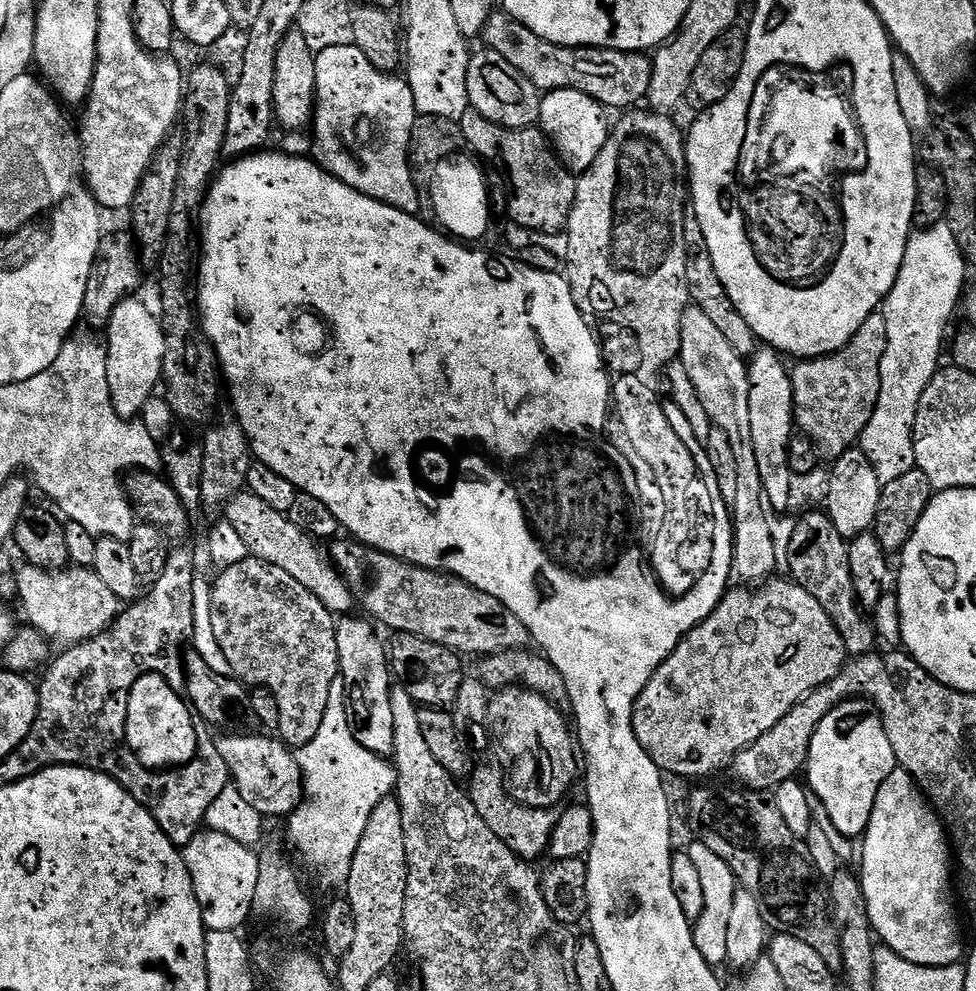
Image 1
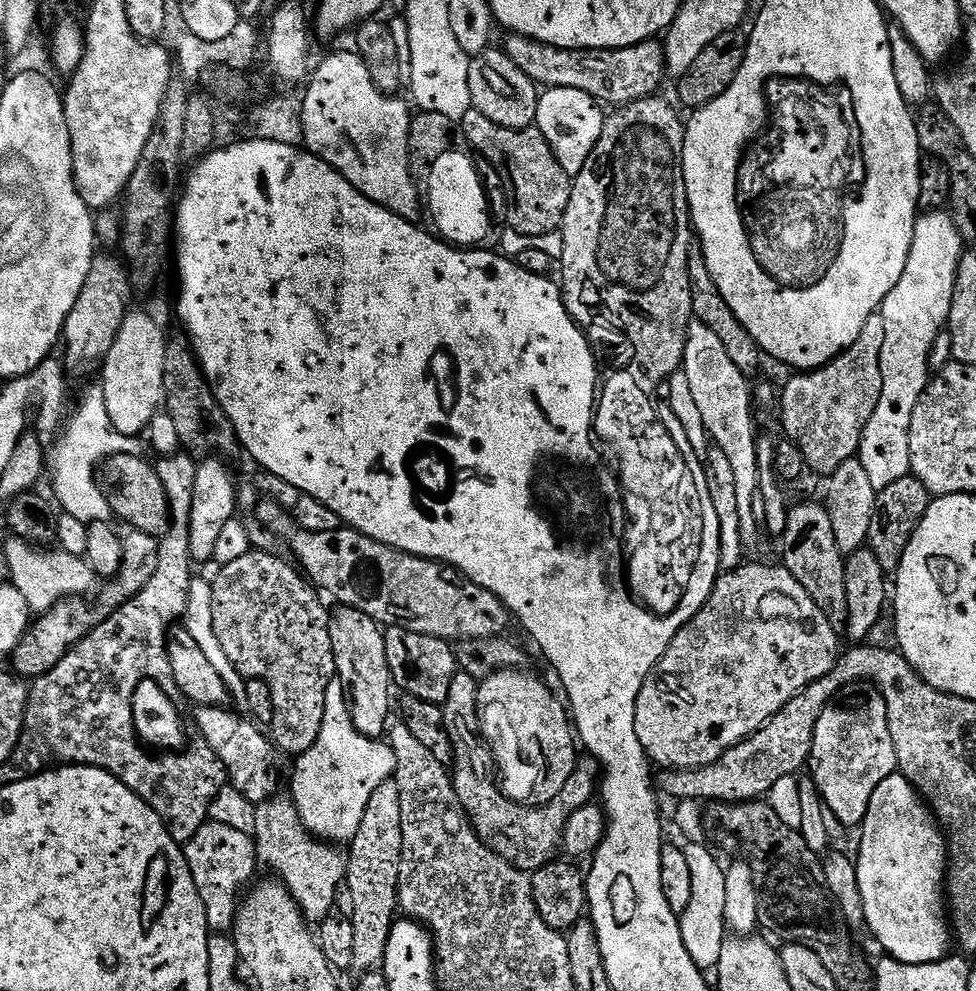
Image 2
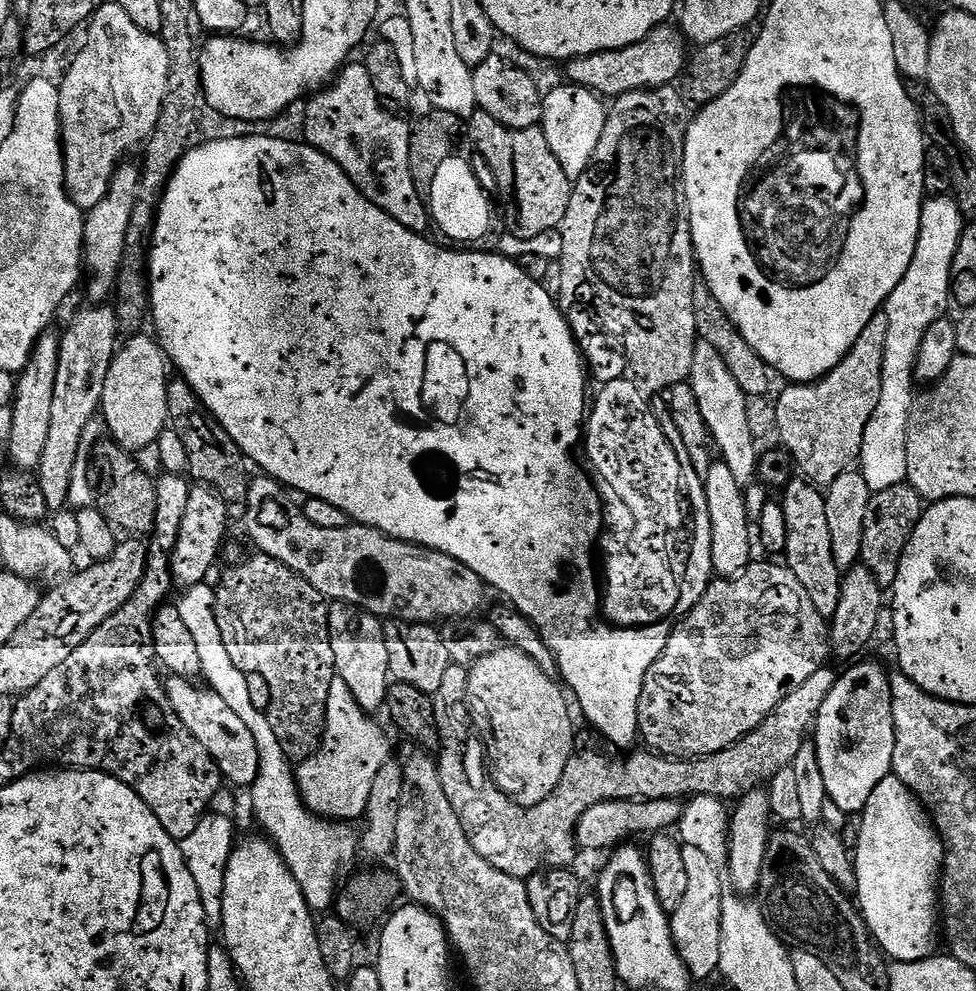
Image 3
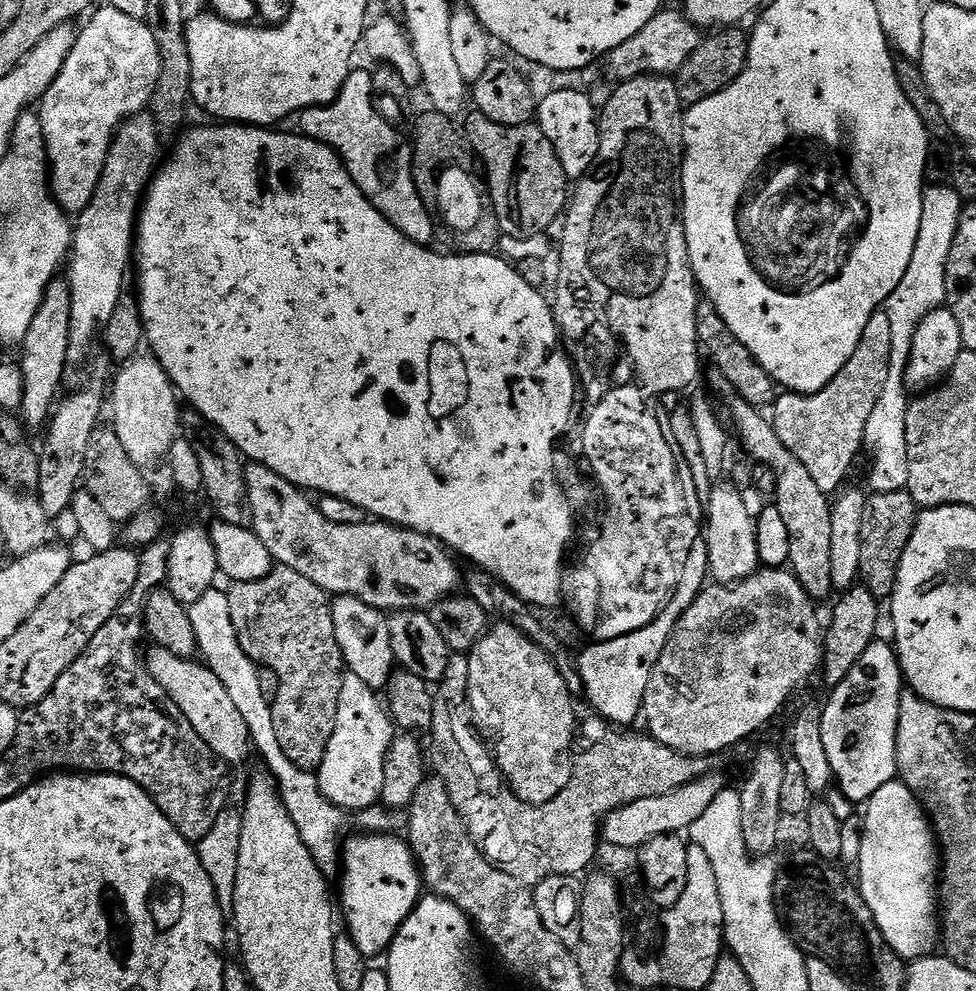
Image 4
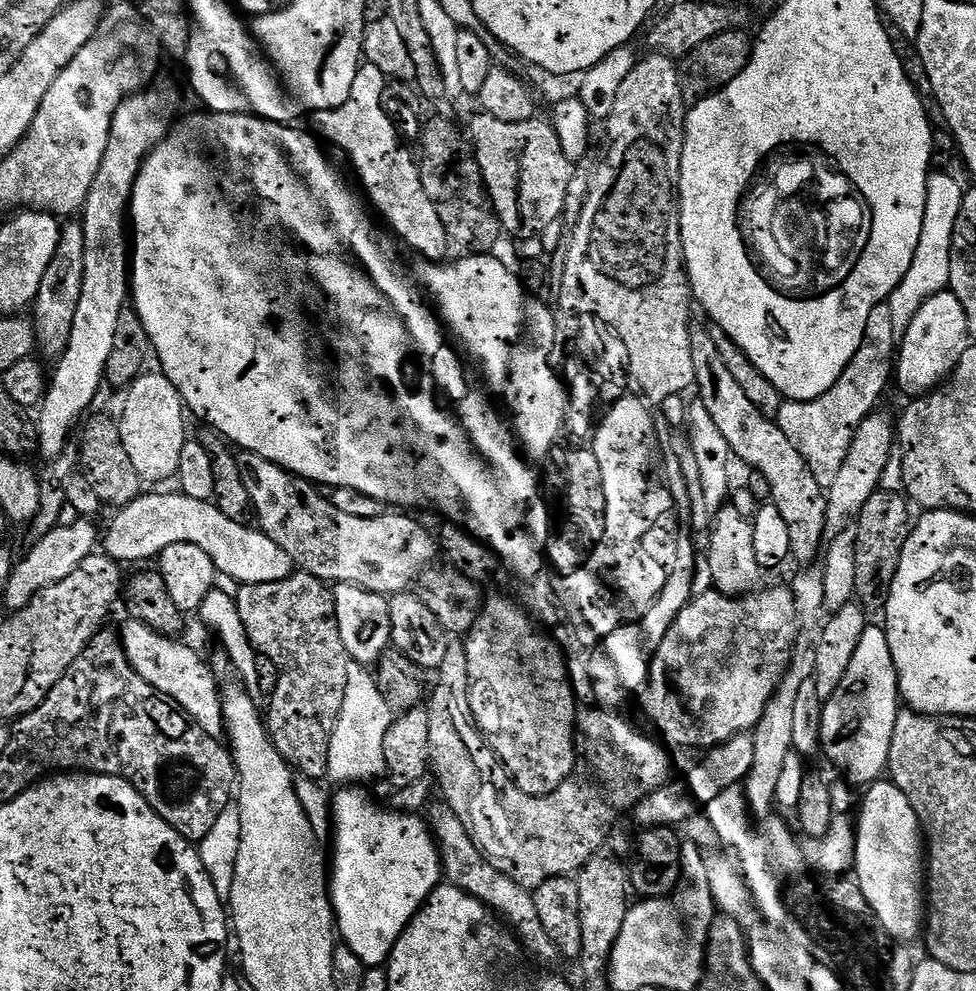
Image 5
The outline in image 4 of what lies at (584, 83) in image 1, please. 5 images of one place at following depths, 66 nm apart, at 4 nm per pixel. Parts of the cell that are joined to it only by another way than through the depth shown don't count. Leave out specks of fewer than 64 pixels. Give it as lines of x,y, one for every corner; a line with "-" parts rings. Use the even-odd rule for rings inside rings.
671,6
665,7
654,18
650,18
650,22
646,22
646,26
642,26
642,30
634,34
634,38
622,42
622,46
608,53
608,76
612,82
633,80
639,76
671,77
679,72
686,58
690,58
690,54
698,50
701,39
701,29
697,28
683,11
676,9
675,12

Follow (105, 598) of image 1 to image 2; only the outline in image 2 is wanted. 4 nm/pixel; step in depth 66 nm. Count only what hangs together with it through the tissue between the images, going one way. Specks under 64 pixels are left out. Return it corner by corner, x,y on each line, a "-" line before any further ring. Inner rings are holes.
15,538
3,541
2,547
6,550
6,558
10,561
9,581
16,587
18,594
26,598
29,613
49,612
58,601
83,597
88,594
84,592
97,587
96,571
88,565
83,556
68,554
56,546
33,546

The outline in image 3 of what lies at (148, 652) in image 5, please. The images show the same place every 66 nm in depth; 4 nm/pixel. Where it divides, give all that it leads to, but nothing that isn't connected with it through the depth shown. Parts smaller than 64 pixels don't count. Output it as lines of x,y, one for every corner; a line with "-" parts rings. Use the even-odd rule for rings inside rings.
172,674
167,678
166,696
168,692
168,704
176,711
176,716
180,719
177,721
187,732
194,734
194,738
198,738
206,750
210,750
210,758
214,758
219,766
221,777
232,786
255,784
260,773
260,758
258,746
254,744
254,734
250,734
246,722
242,722
242,718
238,718
238,714
234,714
234,710
230,710
230,706
226,706
226,702
222,702
219,694
211,688
199,688
196,682
186,676

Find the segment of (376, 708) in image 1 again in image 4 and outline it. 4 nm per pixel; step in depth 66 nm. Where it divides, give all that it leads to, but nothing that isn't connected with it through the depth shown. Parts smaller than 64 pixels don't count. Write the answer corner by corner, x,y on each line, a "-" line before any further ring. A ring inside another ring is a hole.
353,596
335,597
332,600
332,613
334,634
344,655
347,671
353,676
362,678
362,682
366,682
366,686
373,690
384,690
396,664
390,646
388,616
374,606
366,606
366,602

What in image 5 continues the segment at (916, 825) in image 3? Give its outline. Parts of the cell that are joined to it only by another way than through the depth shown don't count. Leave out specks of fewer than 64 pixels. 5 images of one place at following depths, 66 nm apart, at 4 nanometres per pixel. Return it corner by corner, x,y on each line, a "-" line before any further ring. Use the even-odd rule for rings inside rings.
881,778
867,789
859,805
860,821
855,821
856,858
854,879
866,894
880,925
901,942
912,942
926,924
926,856
922,851
922,829
914,806
891,779

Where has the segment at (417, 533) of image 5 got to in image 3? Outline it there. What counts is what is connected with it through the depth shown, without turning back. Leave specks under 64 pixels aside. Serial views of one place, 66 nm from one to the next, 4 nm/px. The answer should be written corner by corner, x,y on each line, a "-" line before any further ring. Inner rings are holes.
260,474
257,477
249,483
248,507
242,516
248,523
249,538
260,547
257,549
263,555
282,562
310,582
310,586
321,592
325,600
353,604
385,621
405,620
411,624
435,625
449,620
467,620
483,613
480,611
484,608
486,585
478,574
474,574
474,570
462,562
441,552
421,548
419,544
395,540
365,524
350,522
344,528
326,530
326,526
318,526
304,513
299,503
292,501
293,493
285,485
278,483
273,476

